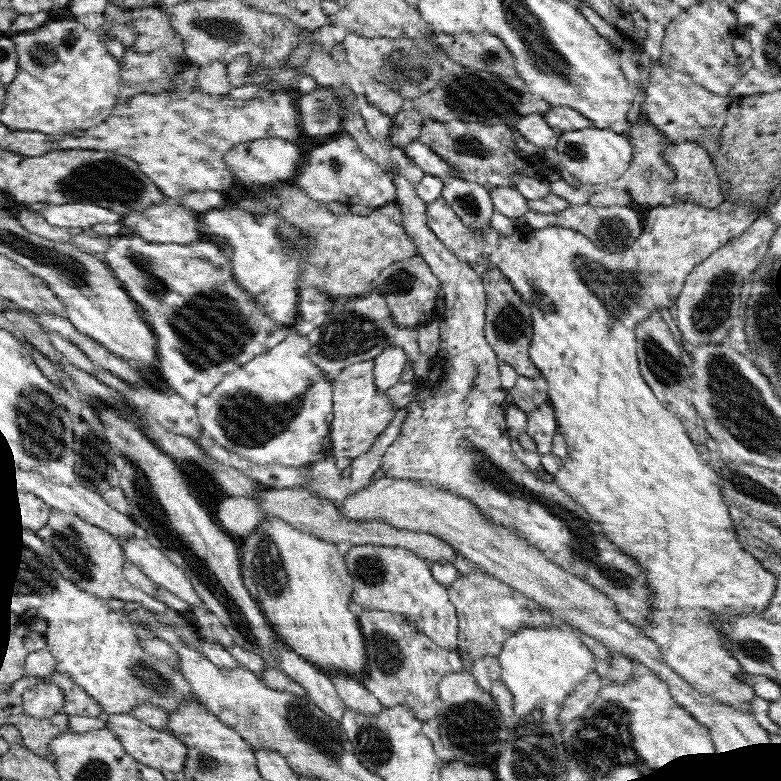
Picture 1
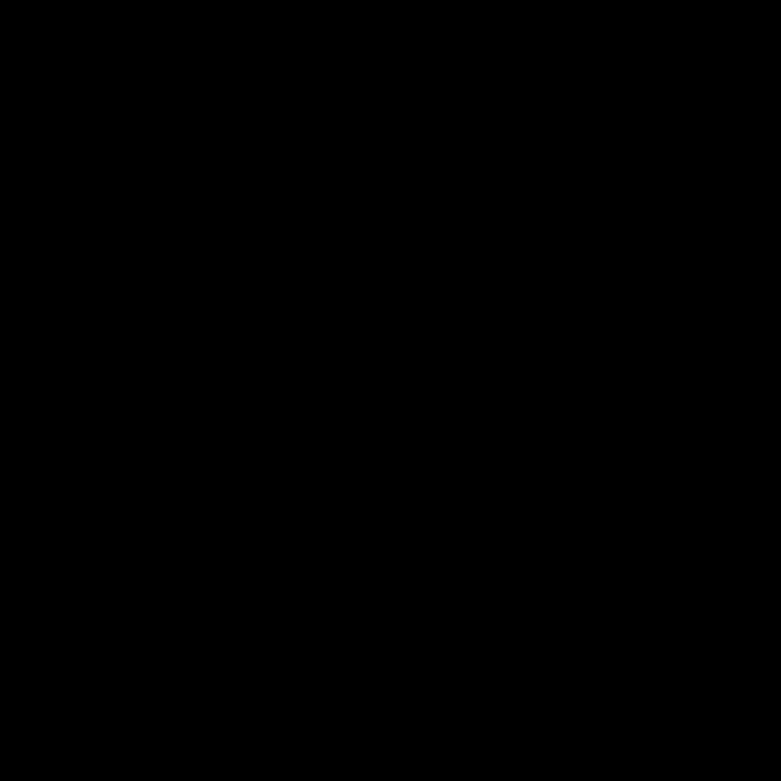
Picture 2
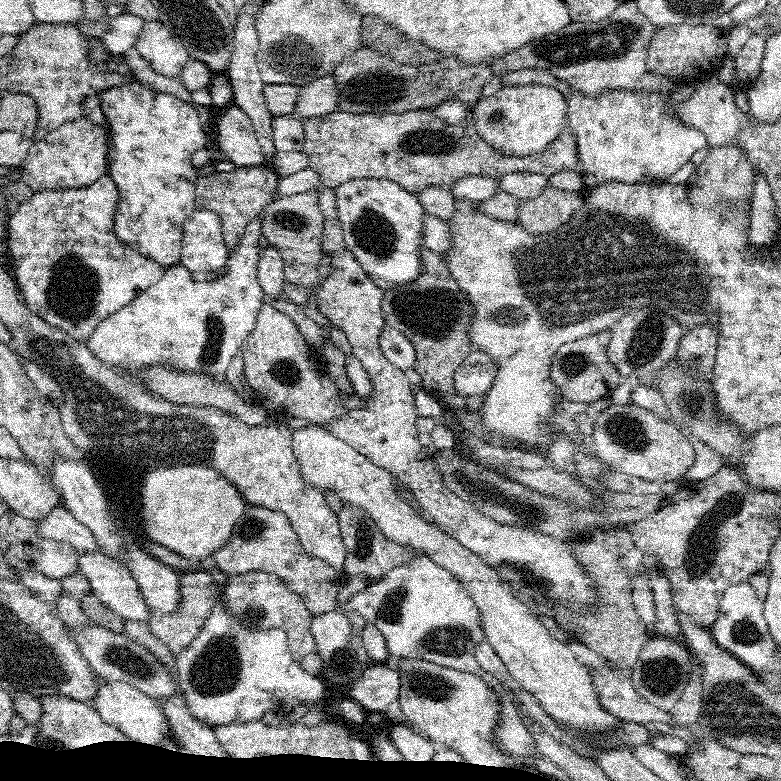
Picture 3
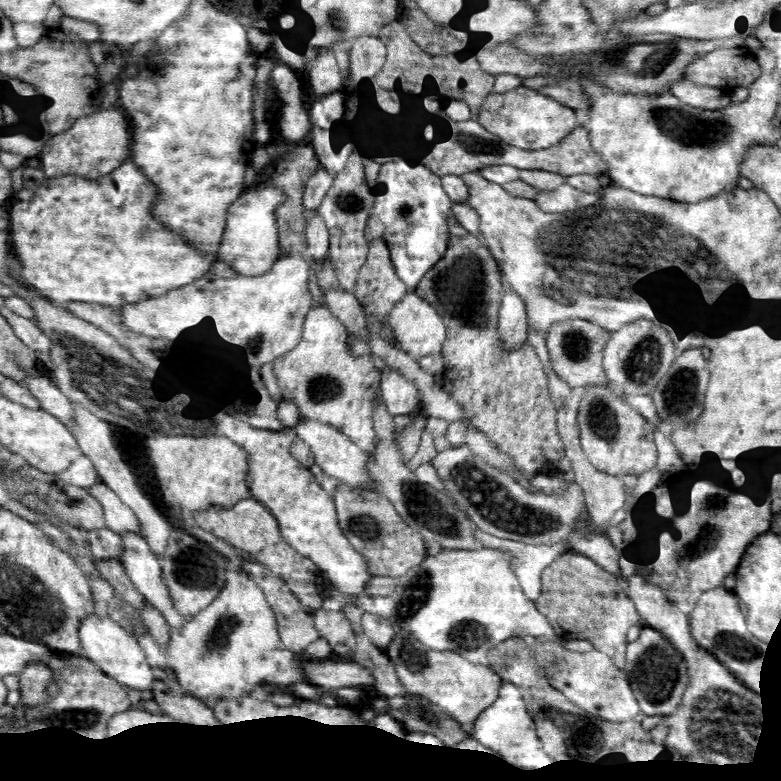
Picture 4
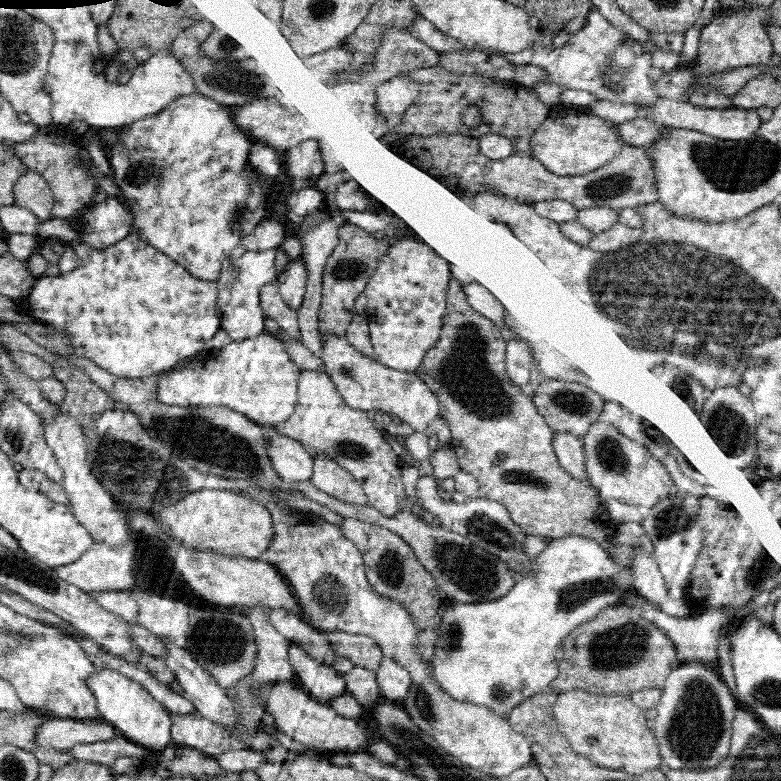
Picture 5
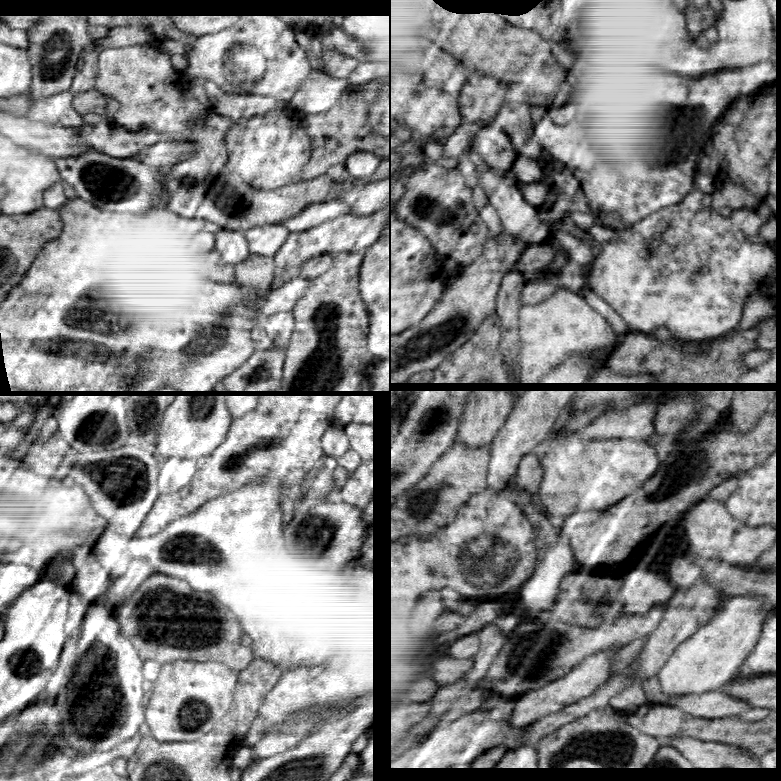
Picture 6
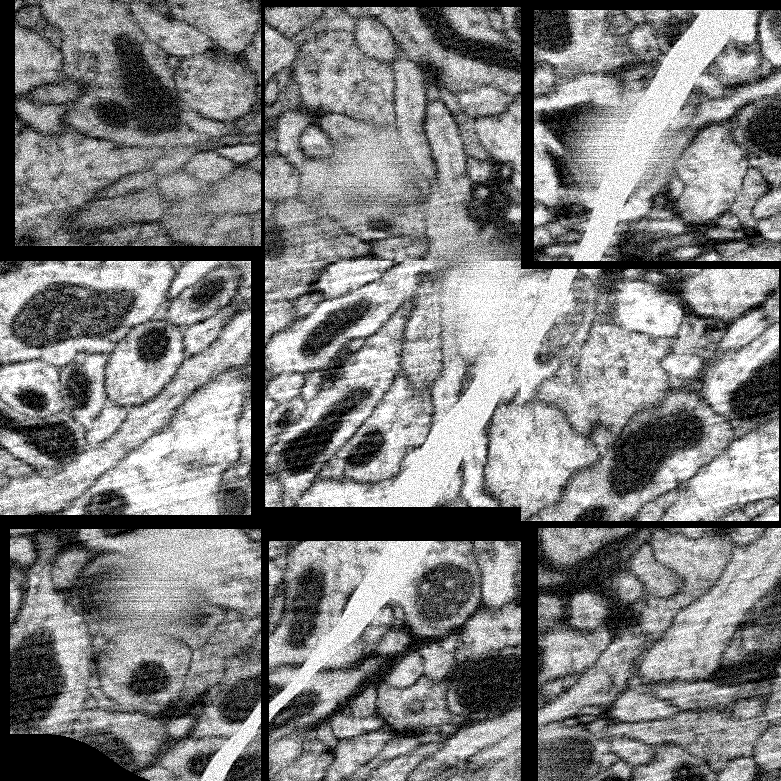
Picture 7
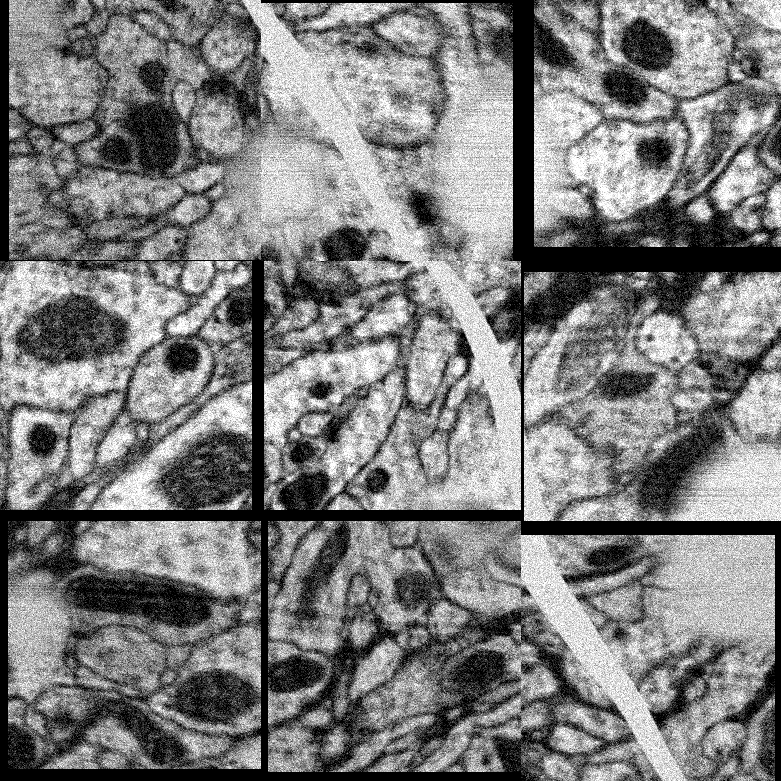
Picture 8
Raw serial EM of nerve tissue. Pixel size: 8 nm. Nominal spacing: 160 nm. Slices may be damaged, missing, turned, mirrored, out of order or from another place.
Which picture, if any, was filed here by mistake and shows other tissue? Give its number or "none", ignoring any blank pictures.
none

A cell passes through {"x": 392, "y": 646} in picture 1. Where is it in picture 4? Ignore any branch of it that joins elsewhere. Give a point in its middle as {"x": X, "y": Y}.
{"x": 295, "y": 622}

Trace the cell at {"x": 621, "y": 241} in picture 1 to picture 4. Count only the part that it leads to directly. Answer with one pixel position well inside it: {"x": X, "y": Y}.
{"x": 567, "y": 198}

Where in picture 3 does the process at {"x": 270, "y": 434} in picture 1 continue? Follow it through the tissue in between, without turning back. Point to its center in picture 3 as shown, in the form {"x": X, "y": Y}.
{"x": 199, "y": 326}

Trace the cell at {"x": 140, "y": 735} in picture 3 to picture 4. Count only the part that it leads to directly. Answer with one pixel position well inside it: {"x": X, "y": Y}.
{"x": 118, "y": 655}

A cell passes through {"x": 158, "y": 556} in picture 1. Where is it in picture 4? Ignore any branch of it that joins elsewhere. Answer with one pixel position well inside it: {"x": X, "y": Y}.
{"x": 141, "y": 565}

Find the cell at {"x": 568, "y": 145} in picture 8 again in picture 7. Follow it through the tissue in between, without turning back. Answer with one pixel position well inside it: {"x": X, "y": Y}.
{"x": 478, "y": 103}

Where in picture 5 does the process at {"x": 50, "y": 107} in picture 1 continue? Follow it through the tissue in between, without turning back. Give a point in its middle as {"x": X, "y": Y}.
{"x": 15, "y": 46}

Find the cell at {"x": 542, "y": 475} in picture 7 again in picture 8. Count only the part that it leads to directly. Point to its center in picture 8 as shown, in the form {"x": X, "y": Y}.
{"x": 493, "y": 466}

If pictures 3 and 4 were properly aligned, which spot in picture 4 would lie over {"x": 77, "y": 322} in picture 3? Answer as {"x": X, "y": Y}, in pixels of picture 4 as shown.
{"x": 84, "y": 307}

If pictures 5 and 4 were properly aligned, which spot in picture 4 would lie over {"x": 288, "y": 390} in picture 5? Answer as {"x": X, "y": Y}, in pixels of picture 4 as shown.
{"x": 300, "y": 327}

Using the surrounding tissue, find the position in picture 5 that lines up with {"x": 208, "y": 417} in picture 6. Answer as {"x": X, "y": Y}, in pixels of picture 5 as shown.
{"x": 592, "y": 448}

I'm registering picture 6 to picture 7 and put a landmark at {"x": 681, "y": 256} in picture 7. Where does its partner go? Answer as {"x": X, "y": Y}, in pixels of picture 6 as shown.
{"x": 720, "y": 245}

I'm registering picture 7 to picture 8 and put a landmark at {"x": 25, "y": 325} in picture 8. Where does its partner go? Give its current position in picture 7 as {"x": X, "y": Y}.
{"x": 10, "y": 313}

